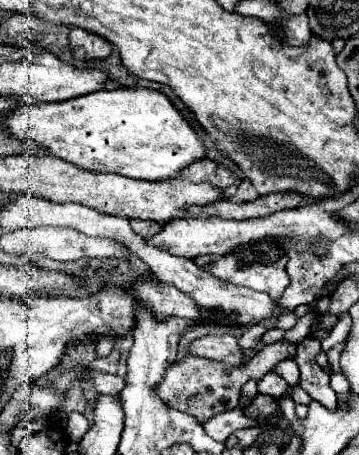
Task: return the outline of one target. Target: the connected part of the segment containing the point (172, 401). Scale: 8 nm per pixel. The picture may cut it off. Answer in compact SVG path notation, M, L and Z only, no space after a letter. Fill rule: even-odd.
M283 340L265 346L263 350L259 350L253 356L253 360L249 360L247 364L239 364L239 366L229 366L229 364L223 364L217 360L205 360L205 358L197 358L197 356L185 356L183 360L179 360L167 368L165 378L159 382L159 386L155 386L155 394L169 408L191 414L197 418L197 422L205 424L211 416L225 412L225 410L233 410L239 404L241 386L247 380L263 378L267 372L273 370L273 366L277 362L281 362L283 358L293 358L293 356L295 356L295 346L289 346Z

